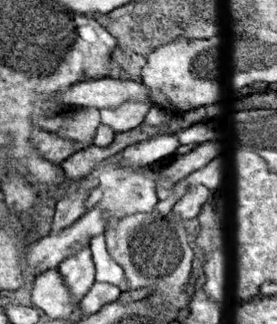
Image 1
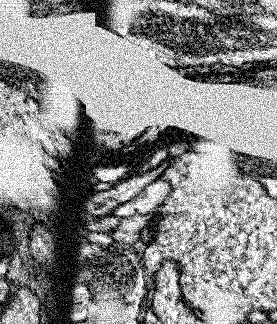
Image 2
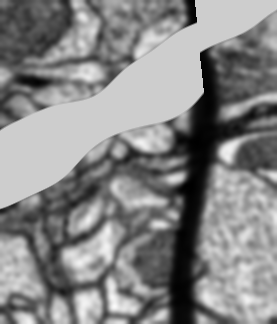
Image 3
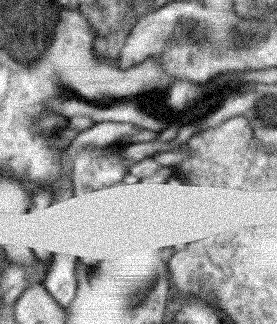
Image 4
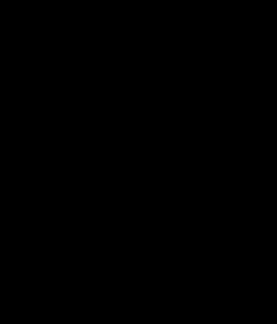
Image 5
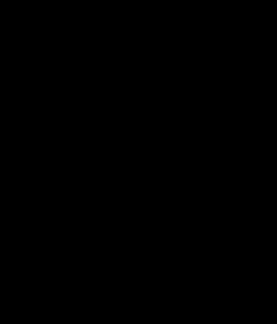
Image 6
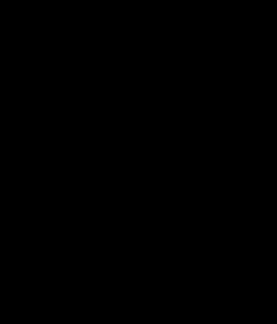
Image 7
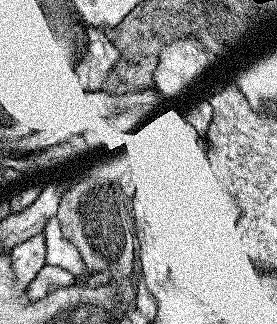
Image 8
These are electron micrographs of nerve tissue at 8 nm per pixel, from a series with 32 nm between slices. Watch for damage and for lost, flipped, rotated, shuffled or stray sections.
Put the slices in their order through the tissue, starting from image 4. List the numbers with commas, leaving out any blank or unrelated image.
4, 2, 1, 8, 3

